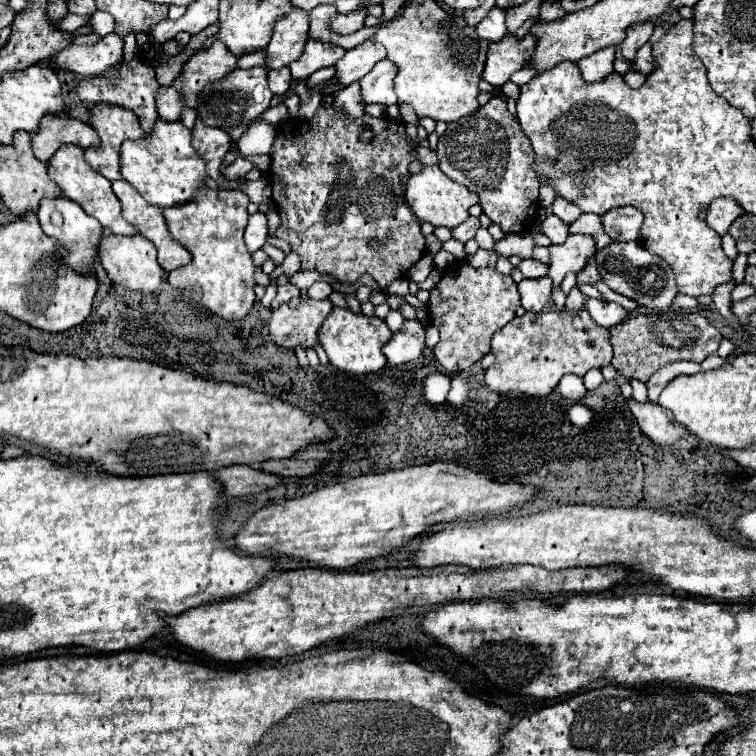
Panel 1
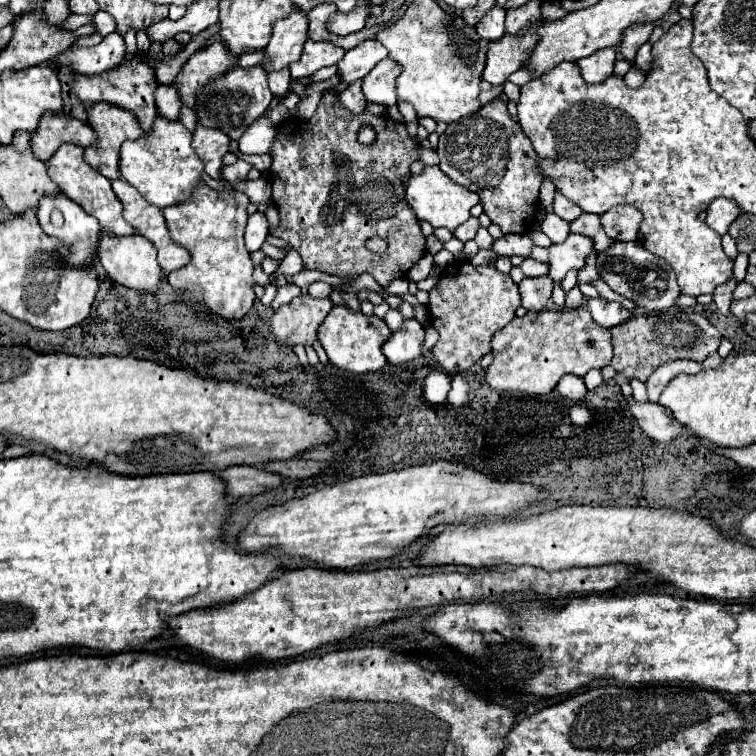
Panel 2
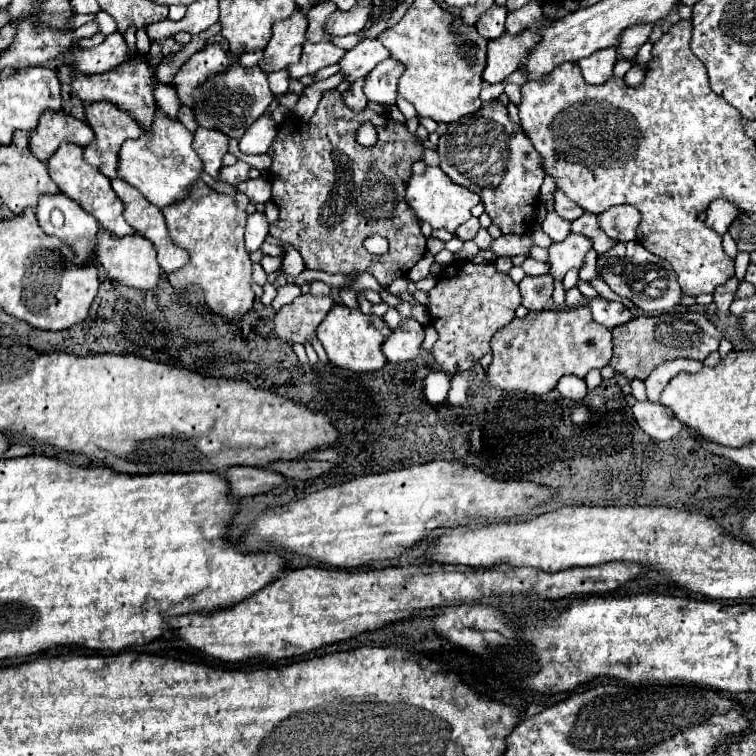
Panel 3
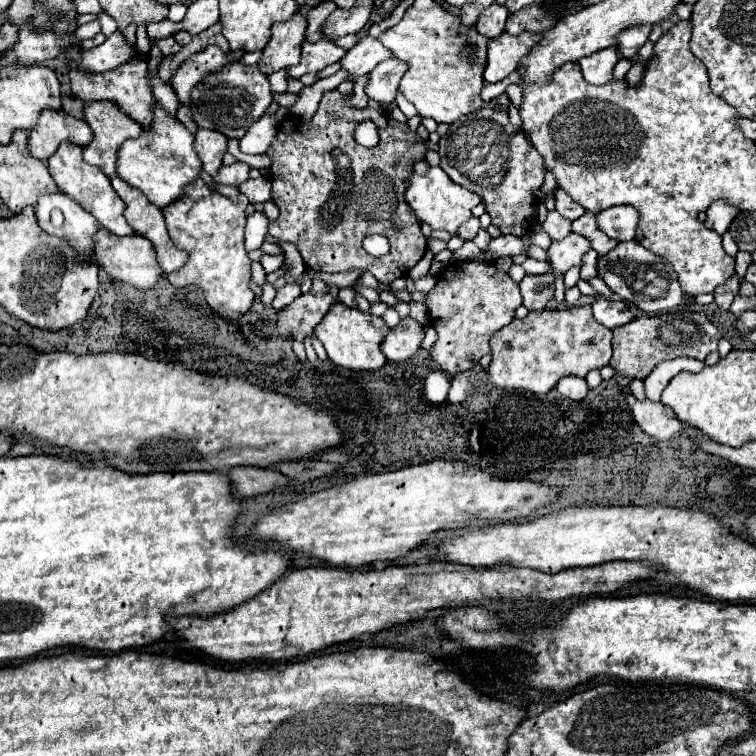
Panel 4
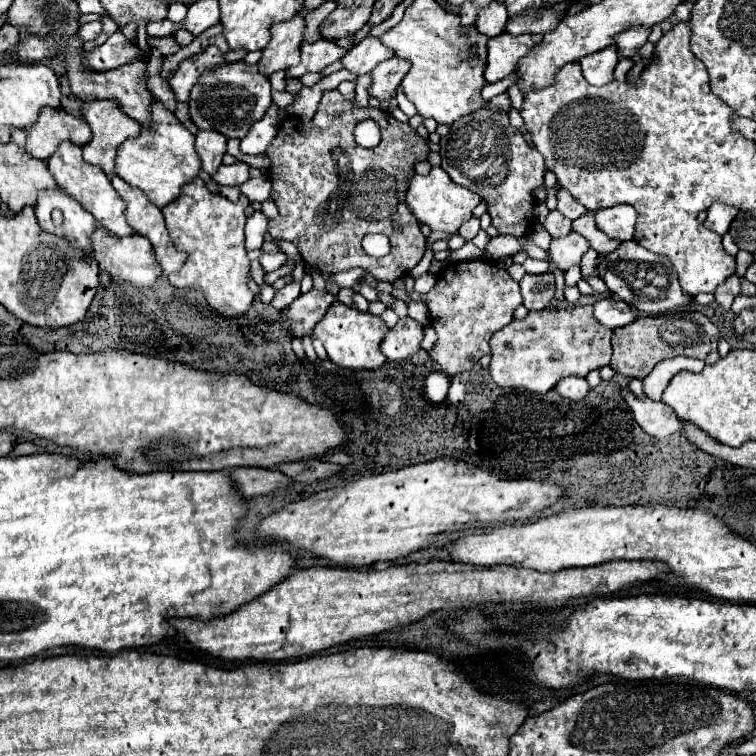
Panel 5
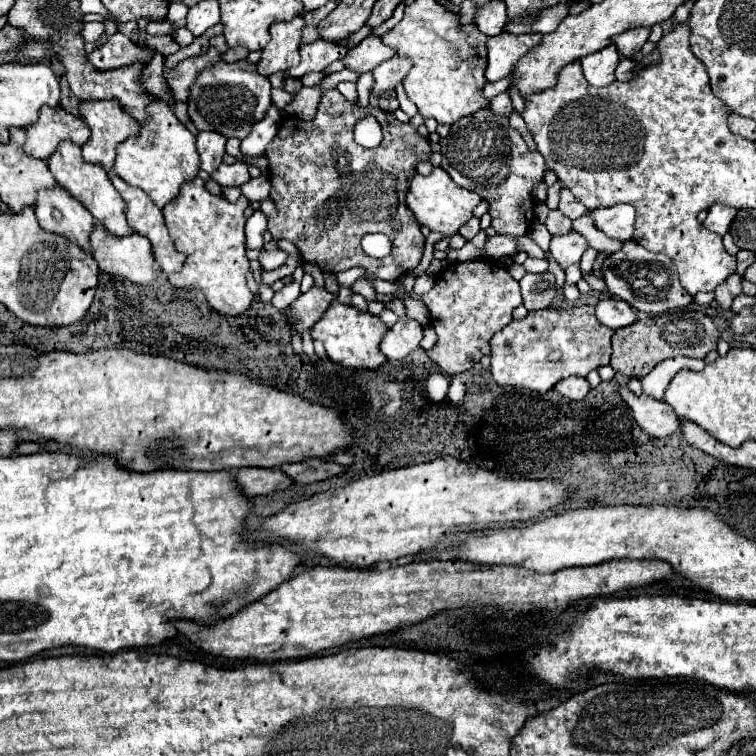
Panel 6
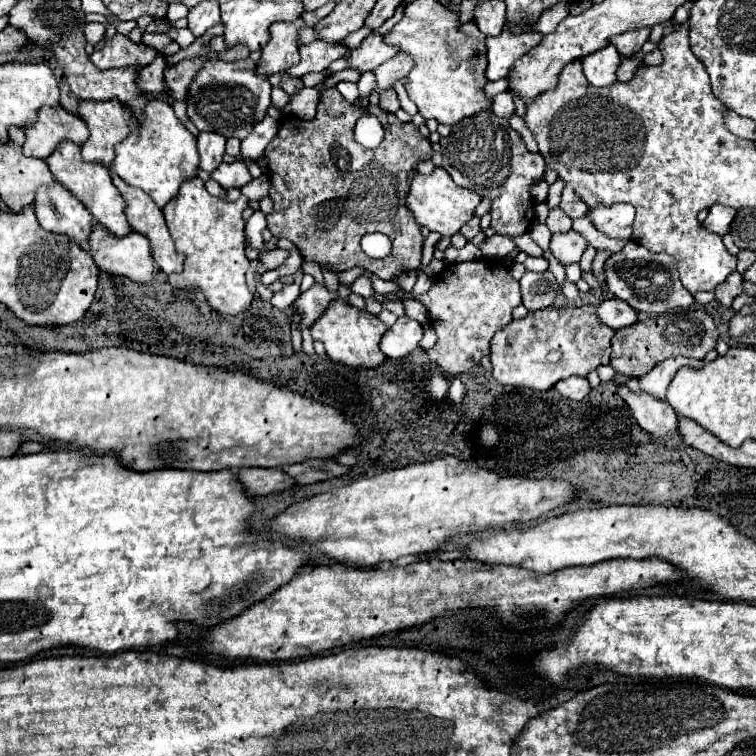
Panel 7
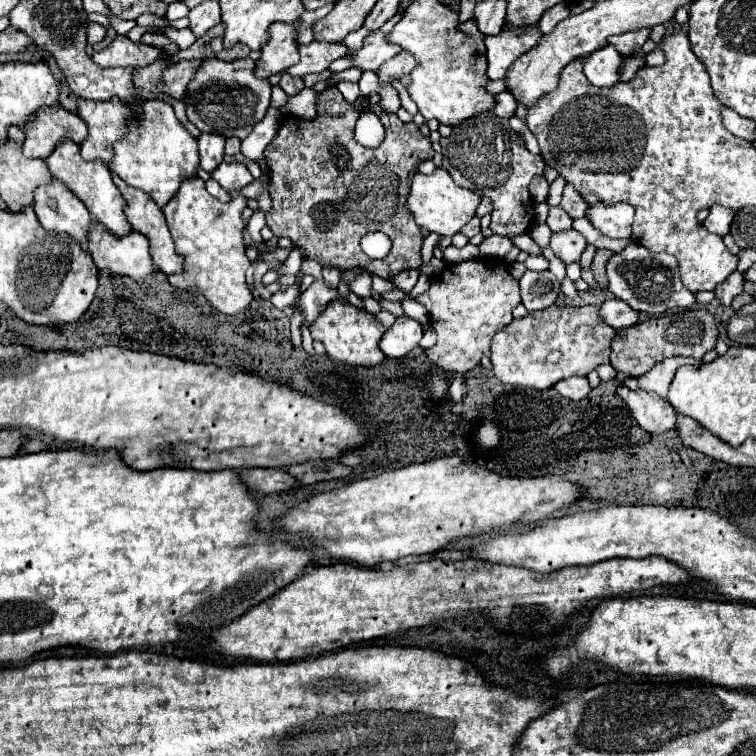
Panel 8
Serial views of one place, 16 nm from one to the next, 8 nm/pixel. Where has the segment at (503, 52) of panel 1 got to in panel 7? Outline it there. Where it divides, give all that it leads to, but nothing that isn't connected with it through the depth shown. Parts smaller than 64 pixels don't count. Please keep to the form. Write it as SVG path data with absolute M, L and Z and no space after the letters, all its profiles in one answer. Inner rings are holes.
M504 28L498 36L486 38L486 50L488 50L488 68L486 76L488 80L500 80L506 78L512 64L524 56L530 48L534 48L540 42L542 34L536 30L524 30L520 34L510 32Z

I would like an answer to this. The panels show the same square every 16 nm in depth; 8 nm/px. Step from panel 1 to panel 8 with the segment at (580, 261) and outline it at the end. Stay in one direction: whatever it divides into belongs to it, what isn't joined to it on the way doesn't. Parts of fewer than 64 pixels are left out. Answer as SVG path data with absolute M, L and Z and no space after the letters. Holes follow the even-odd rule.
M570 228L568 232L554 232L550 238L550 248L554 250L554 254L570 264L570 262L578 262L580 254L586 248L586 240L580 232L576 232L574 228Z

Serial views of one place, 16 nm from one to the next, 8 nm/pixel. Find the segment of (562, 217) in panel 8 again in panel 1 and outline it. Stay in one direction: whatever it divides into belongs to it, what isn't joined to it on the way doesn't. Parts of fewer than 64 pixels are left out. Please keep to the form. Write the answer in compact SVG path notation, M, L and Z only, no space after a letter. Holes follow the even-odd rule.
M548 214L542 222L542 232L552 240L552 244L562 244L568 238L568 224L562 222L558 216Z

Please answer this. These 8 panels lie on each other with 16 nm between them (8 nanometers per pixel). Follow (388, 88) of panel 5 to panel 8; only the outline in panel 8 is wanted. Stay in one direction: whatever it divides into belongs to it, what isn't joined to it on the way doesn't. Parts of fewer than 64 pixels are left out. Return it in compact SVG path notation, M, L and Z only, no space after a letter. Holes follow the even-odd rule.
M400 52L398 56L384 62L376 70L378 78L380 78L380 86L388 86L388 84L392 84L394 78L402 78L404 74L410 74L412 68L416 68L416 58L412 54L408 54L408 52Z

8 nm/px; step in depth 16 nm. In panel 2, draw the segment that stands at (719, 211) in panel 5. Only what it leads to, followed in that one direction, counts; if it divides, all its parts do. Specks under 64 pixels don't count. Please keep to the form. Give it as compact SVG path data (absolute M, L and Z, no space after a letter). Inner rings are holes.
M716 198L710 206L708 206L708 218L706 224L716 230L718 234L726 234L728 226L738 218L742 210L728 198Z

